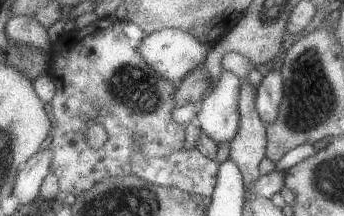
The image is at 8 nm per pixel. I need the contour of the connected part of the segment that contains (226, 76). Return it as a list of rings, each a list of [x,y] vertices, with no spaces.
[[[222,70],[195,116],[196,125],[214,143],[229,142],[238,131],[239,79]]]

